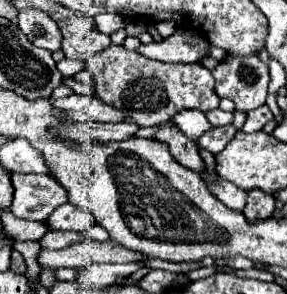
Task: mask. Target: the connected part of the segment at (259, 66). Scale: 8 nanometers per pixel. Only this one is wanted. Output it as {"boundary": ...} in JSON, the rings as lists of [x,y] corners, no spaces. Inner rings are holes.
{"boundary":[[[228,56],[212,70],[216,94],[236,104],[238,112],[248,112],[266,102],[268,66],[258,56]]]}

